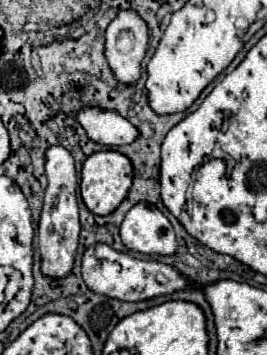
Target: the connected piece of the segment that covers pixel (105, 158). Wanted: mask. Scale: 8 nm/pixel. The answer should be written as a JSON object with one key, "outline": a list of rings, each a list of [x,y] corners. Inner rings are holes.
{"outline":[[[102,150],[102,152],[96,152],[86,158],[84,168],[82,168],[80,194],[82,194],[86,208],[92,214],[106,216],[106,214],[114,212],[126,198],[130,184],[132,184],[132,164],[124,154],[120,154],[116,150]]]}

